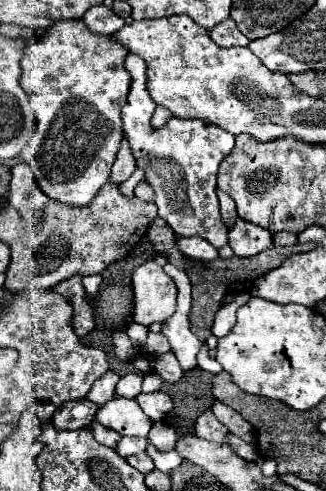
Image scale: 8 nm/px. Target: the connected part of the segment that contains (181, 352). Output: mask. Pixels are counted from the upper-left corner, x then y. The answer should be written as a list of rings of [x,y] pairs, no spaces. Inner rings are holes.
[[[167,262],[164,273],[176,283],[178,287],[178,307],[176,313],[162,325],[162,333],[170,341],[170,349],[176,355],[182,369],[194,369],[196,367],[196,355],[202,349],[202,341],[190,331],[190,301],[192,301],[192,285],[188,275],[176,266]]]

